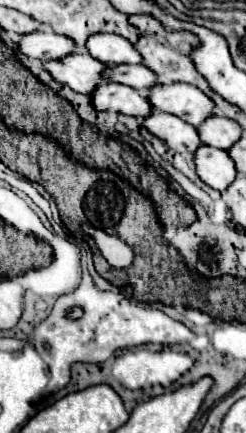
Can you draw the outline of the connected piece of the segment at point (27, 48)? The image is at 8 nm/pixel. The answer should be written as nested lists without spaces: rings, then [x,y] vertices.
[[[39,31],[39,33],[31,33],[31,35],[23,35],[21,37],[21,45],[19,49],[33,59],[39,61],[59,61],[71,53],[75,53],[75,41],[71,37],[65,35],[57,35],[51,31]]]

